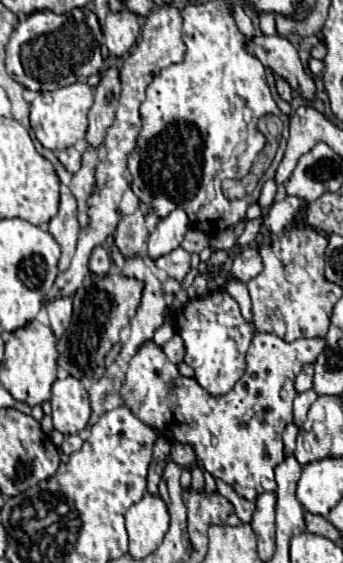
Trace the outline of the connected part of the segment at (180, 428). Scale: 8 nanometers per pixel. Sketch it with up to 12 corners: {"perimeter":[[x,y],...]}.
{"perimeter":[[256,333],[246,373],[212,397],[150,339],[124,405],[196,467],[274,493],[294,377],[320,337]]}

